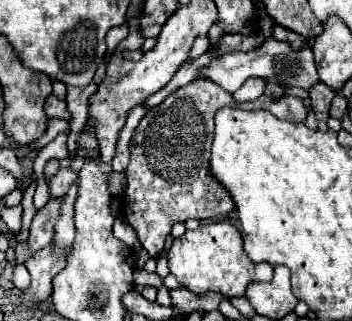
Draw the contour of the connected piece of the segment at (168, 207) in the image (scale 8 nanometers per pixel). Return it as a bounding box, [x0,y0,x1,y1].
[124,79,306,257]

